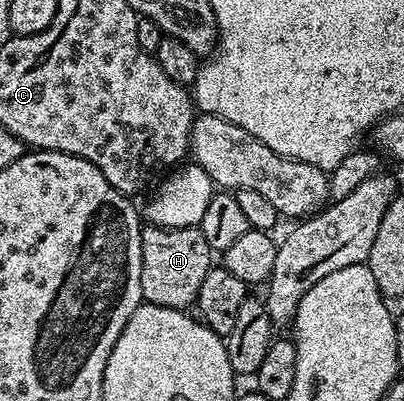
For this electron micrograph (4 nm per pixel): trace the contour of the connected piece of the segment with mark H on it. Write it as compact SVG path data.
M145 226L140 233L142 245L142 293L143 302L153 303L166 309L183 311L191 308L198 297L198 289L202 289L202 280L214 266L214 253L210 245L206 245L206 237L202 237L199 227L154 227Z

